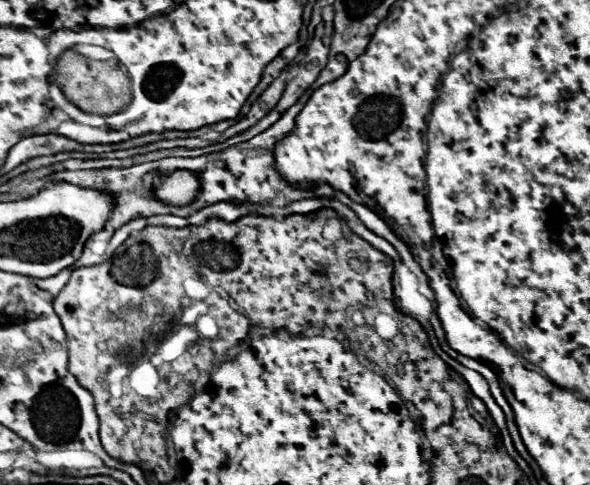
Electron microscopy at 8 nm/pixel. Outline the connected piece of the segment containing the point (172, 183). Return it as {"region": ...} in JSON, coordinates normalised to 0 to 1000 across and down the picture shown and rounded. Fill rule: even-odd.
{"region":[[[293,355],[263,388],[263,404],[283,421],[320,421],[334,400],[334,367],[324,355]]]}

